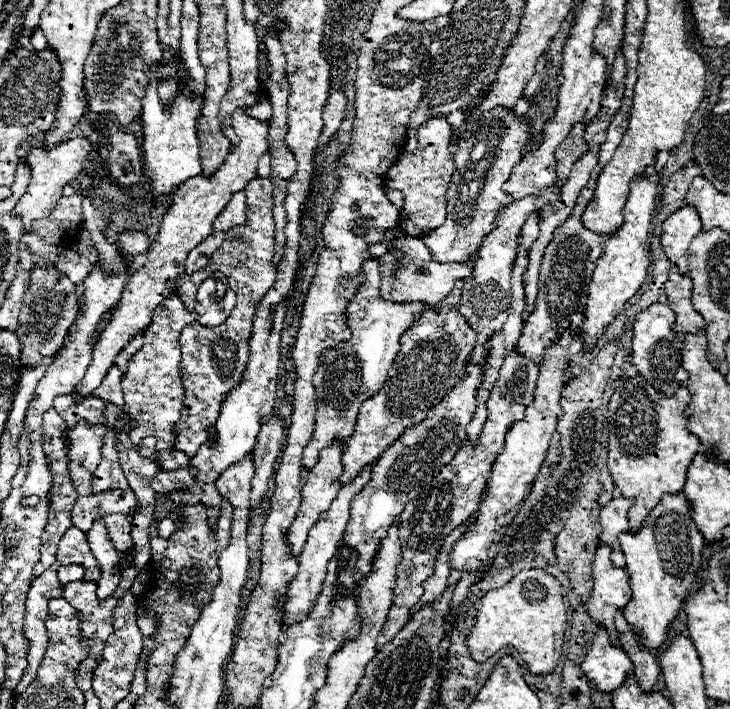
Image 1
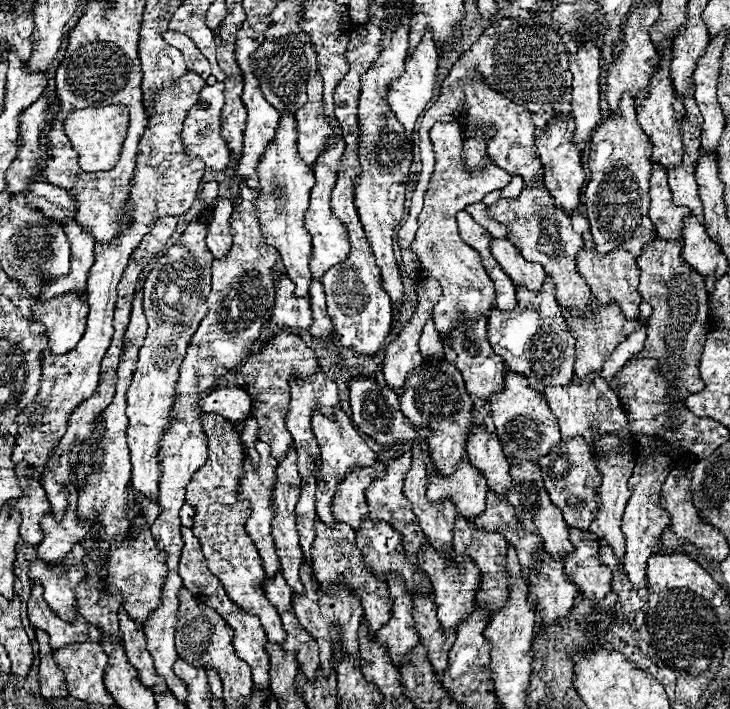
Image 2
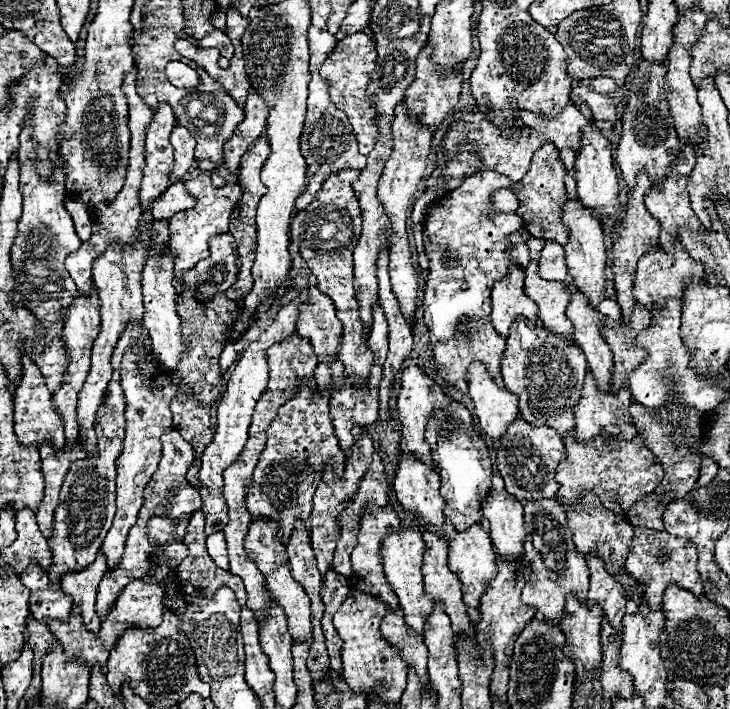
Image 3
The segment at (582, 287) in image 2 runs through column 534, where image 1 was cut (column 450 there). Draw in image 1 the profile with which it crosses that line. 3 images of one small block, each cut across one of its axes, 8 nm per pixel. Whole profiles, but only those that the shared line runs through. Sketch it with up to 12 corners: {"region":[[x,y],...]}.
{"region":[[482,116],[454,152],[446,220],[422,238],[466,264],[512,202],[502,192],[530,130]]}

